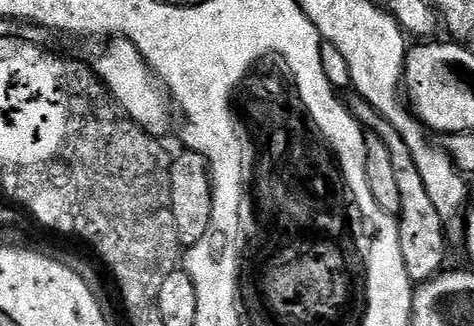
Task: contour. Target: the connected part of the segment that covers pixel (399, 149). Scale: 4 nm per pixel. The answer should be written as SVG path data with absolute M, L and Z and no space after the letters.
M352 94L349 99L349 110L355 116L360 127L370 134L376 135L385 143L385 149L389 149L389 157L393 165L395 179L401 193L401 209L397 216L399 225L399 240L401 241L401 257L405 261L405 269L409 273L412 284L426 283L434 279L444 270L443 262L447 259L447 247L449 248L449 235L445 230L445 220L441 213L437 213L429 193L425 189L425 181L421 181L421 173L417 173L417 161L413 161L413 153L405 141L401 141L401 133L385 121L361 96Z

